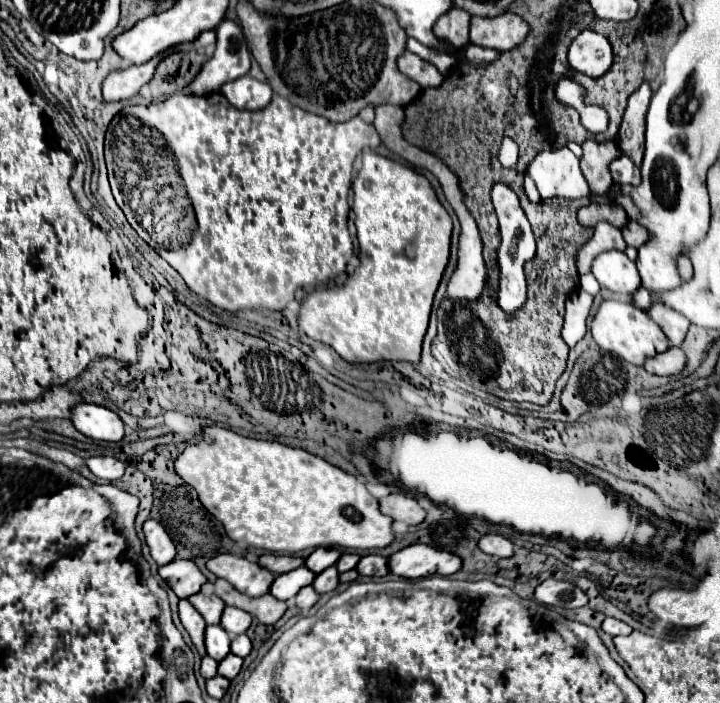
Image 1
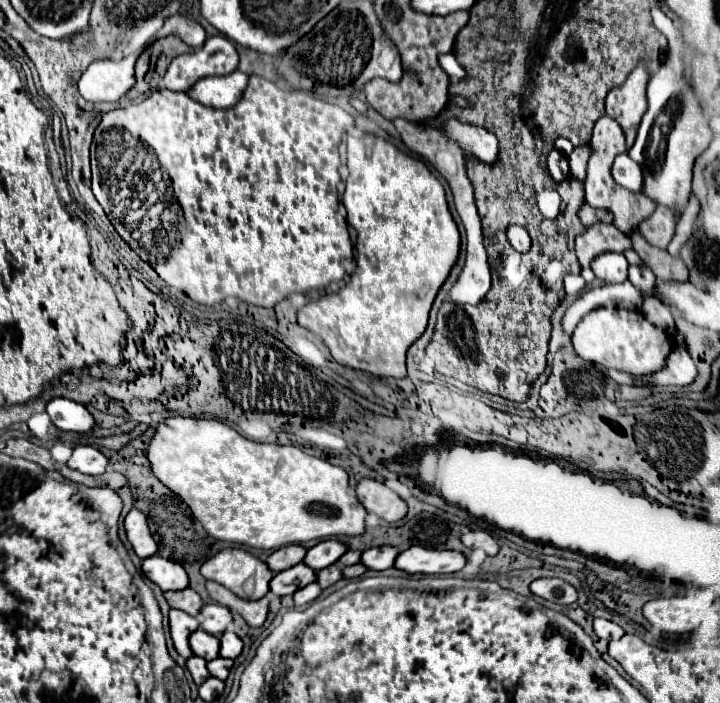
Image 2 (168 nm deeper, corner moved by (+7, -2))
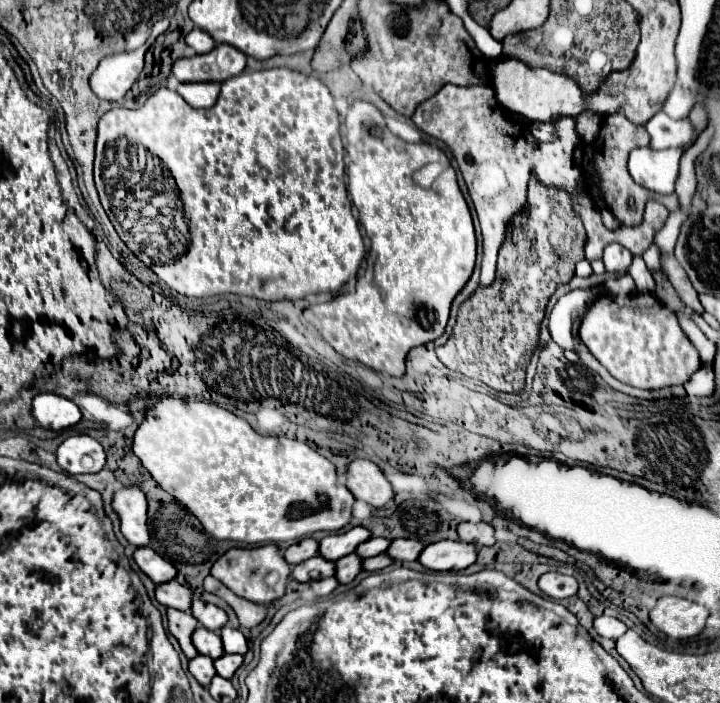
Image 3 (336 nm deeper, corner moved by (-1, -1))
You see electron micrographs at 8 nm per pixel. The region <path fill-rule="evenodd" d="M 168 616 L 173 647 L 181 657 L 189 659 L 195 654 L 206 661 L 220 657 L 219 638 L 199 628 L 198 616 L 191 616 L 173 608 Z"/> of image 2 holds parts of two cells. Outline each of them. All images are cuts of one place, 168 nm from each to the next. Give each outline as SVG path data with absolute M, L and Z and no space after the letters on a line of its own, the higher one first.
M173 608L169 611L168 616L173 647L181 657L189 659L193 656L193 651L191 651L189 645L189 637L194 631L200 629L198 616L191 616Z
M197 629L189 637L189 645L195 656L199 656L206 661L211 661L220 657L219 648L220 641L218 637L206 633L202 629Z

